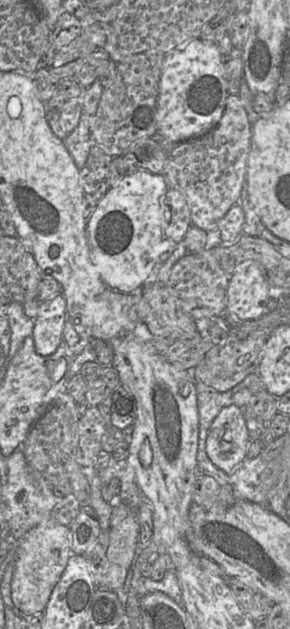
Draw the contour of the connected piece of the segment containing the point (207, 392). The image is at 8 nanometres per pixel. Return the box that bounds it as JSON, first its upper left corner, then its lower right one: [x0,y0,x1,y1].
[195,372,257,462]

